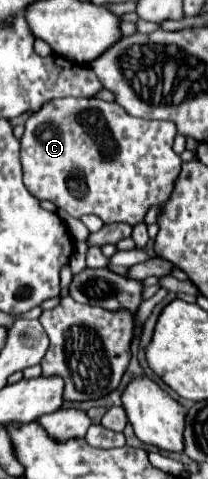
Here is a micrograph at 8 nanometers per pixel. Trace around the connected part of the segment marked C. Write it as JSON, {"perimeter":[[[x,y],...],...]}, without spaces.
{"perimeter":[[[53,99],[25,123],[21,137],[23,183],[37,199],[49,199],[71,217],[95,213],[103,223],[141,223],[149,207],[163,203],[181,171],[181,157],[173,151],[175,123],[131,117],[121,105],[93,99]]]}

